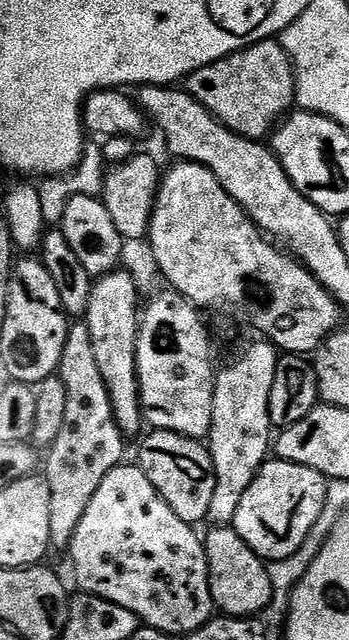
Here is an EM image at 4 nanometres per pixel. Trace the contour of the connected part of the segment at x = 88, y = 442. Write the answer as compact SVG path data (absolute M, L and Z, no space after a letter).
M86 324L72 325L67 331L65 348L59 361L58 378L65 384L67 404L65 424L57 440L45 454L45 477L49 484L49 536L51 545L57 551L66 551L71 545L77 526L93 500L93 492L101 488L101 480L109 476L114 466L120 465L123 458L125 435L115 422L113 404L101 378L101 368L97 368L97 355L93 352L93 340Z

